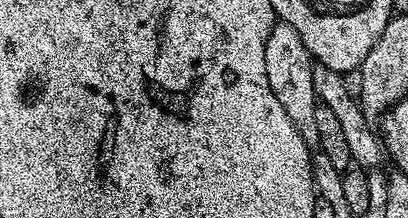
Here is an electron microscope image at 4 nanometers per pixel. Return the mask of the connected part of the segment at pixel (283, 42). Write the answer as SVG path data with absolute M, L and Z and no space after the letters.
M277 19L266 38L266 78L270 81L270 90L274 90L274 98L278 98L282 110L286 110L298 134L302 134L310 146L318 145L318 122L314 122L314 110L318 107L318 101L314 90L313 63L310 50L306 50L298 30L294 30L294 26L284 20Z

